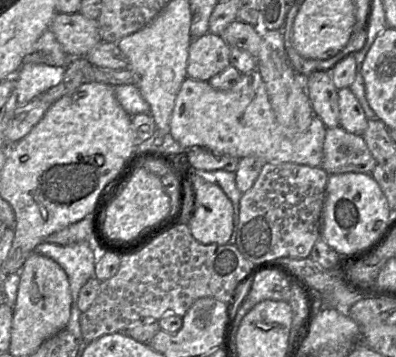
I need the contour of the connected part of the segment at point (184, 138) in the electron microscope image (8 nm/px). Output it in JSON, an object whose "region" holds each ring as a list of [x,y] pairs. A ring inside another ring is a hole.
{"region":[[[258,70],[242,74],[240,81],[228,91],[216,90],[206,81],[187,77],[180,87],[170,119],[170,134],[185,149],[199,146],[238,159],[257,156],[266,163],[290,162],[310,167],[322,165],[327,129],[314,116],[306,132],[285,136]]]}

